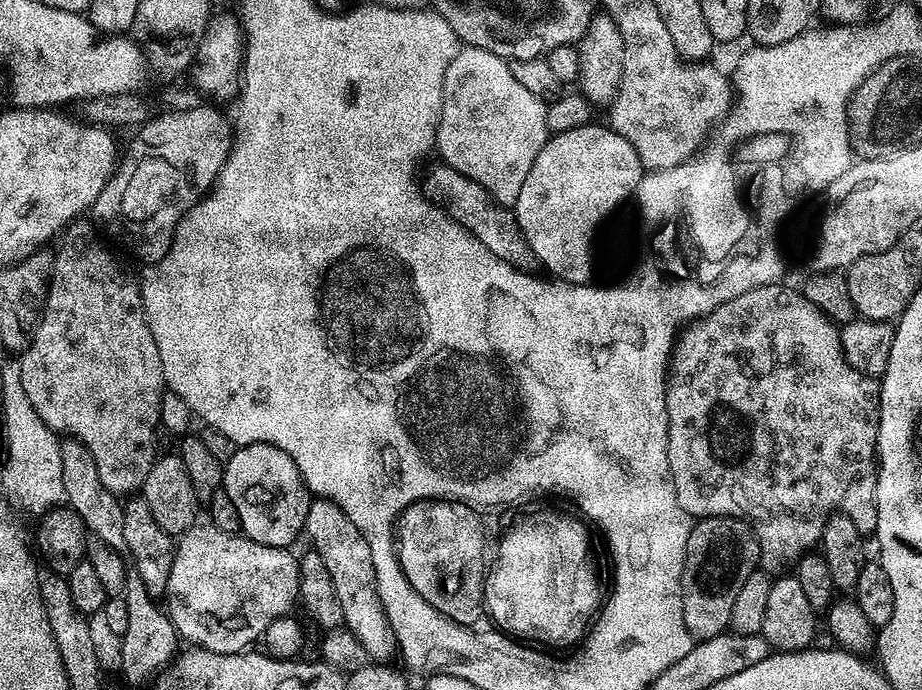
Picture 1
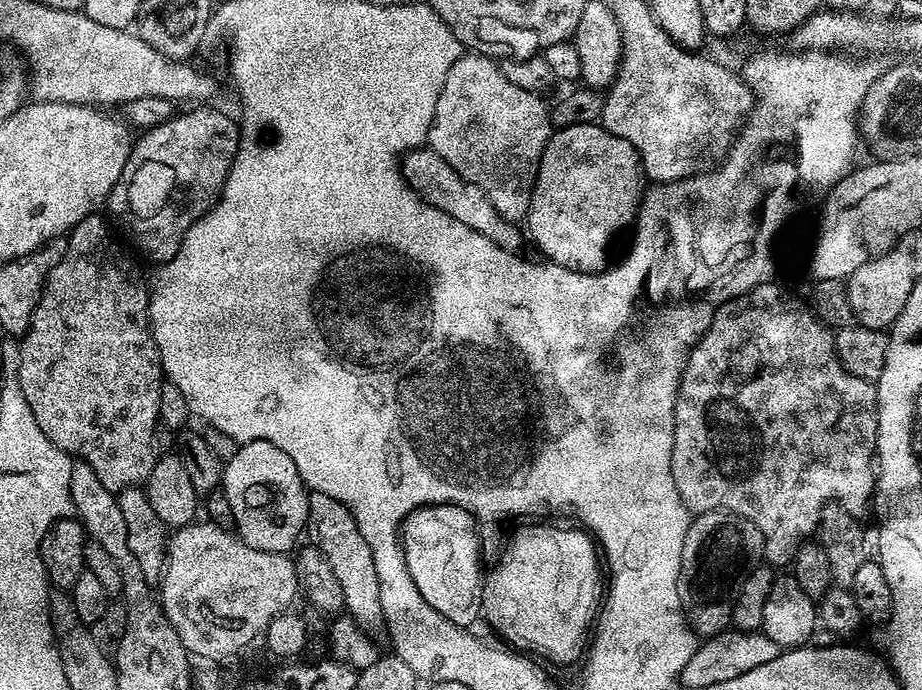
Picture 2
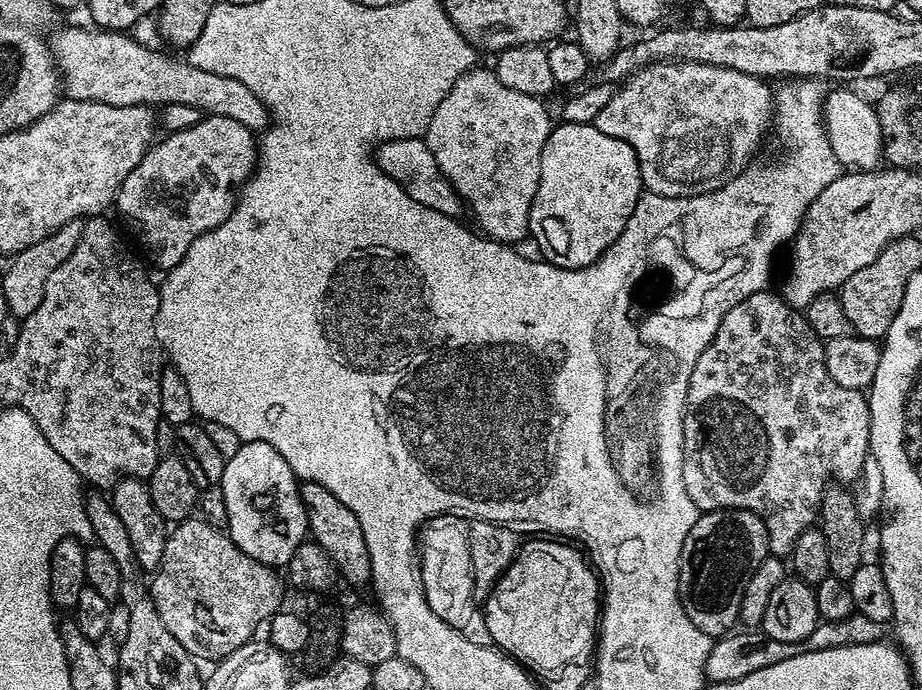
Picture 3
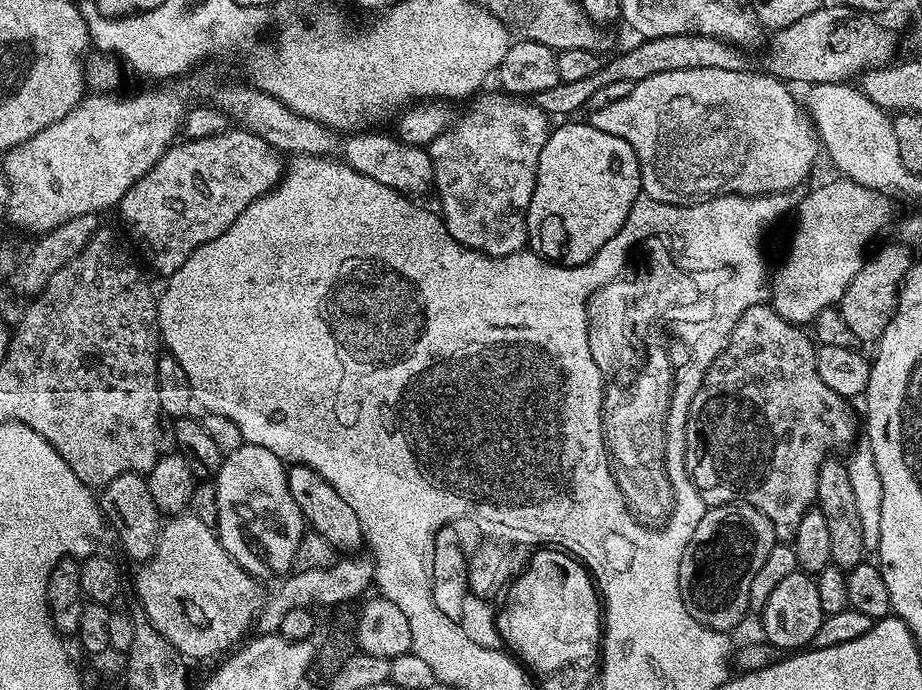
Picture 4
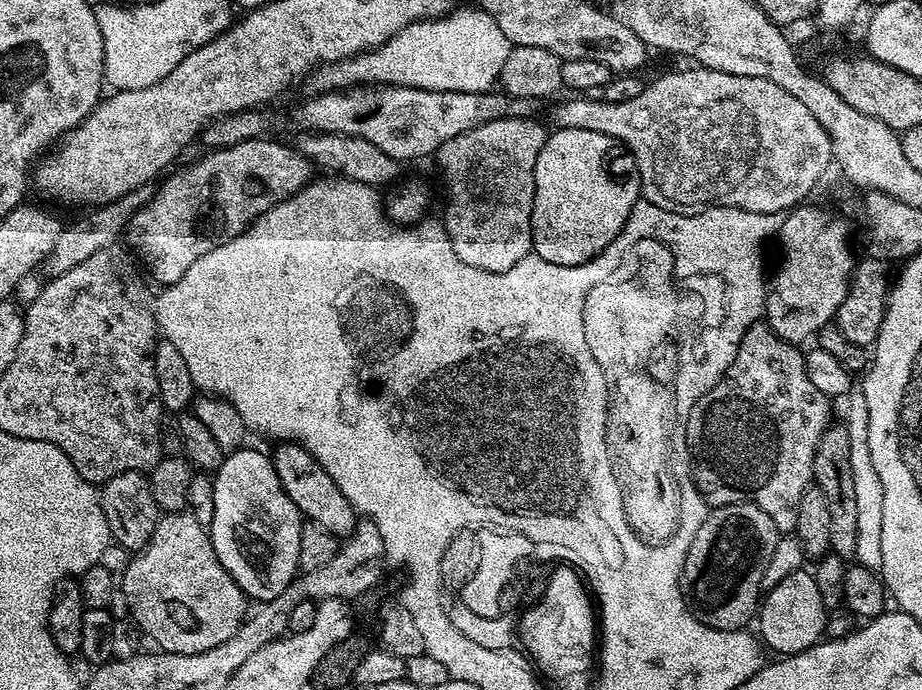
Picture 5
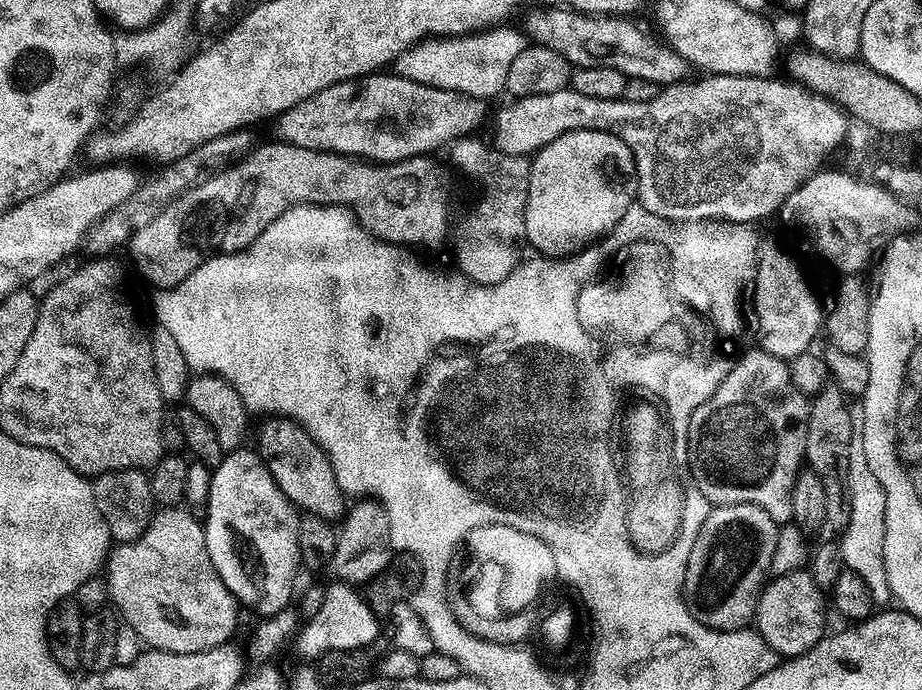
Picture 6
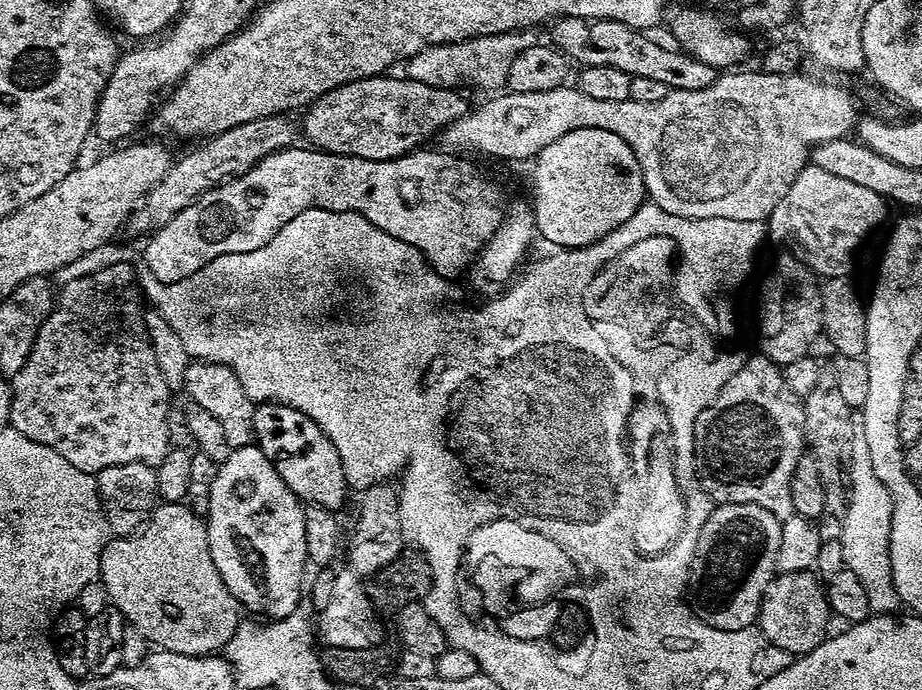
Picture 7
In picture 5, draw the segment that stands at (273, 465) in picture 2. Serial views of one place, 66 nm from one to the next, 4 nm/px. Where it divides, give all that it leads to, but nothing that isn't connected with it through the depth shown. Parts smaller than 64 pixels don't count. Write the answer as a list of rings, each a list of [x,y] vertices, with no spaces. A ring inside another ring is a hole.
[[[245,446],[236,452],[225,455],[222,466],[214,473],[214,518],[210,535],[216,551],[218,562],[238,582],[249,601],[267,602],[278,598],[282,590],[292,583],[298,575],[298,538],[302,517],[298,506],[290,502],[286,490],[282,490],[282,482],[272,465],[271,455],[266,451]]]

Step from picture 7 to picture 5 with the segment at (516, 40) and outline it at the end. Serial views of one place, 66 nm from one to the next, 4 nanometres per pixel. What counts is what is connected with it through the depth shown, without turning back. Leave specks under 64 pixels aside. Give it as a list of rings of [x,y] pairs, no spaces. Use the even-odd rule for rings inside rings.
[[[469,6],[449,11],[435,20],[414,22],[370,52],[321,67],[314,79],[320,90],[396,85],[430,91],[487,92],[499,81],[513,47],[506,34],[502,34],[502,26],[490,14]]]

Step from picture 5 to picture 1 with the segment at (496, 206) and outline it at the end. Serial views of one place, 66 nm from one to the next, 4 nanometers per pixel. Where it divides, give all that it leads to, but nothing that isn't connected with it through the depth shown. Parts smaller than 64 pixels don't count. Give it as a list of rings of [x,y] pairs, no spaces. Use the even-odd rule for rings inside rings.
[[[461,47],[446,66],[435,151],[445,165],[480,183],[498,203],[515,205],[538,150],[549,138],[547,109],[543,99],[528,93],[511,76],[510,63],[504,57],[490,50]]]

